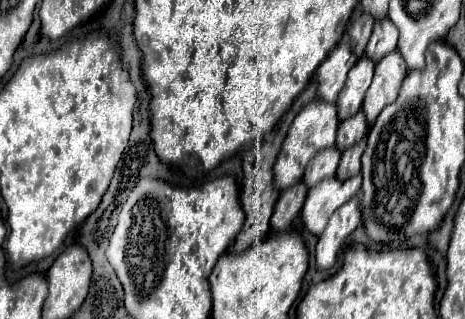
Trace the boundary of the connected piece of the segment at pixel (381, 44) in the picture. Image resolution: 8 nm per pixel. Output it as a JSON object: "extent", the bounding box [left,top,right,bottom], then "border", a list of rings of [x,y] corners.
{"extent":[364,18,398,62],"border":[[[388,18],[376,20],[372,36],[370,36],[370,42],[368,42],[364,54],[370,60],[378,62],[380,58],[384,58],[386,54],[390,54],[390,52],[396,50],[396,42],[398,42],[398,30],[396,30],[396,26]]]}

